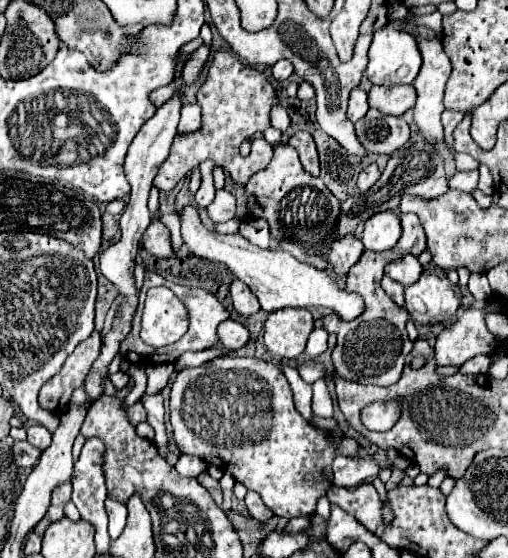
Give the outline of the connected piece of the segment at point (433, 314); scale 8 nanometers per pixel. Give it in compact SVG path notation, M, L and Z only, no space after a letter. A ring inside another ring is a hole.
M438 267L426 269L420 279L406 287L406 309L412 321L434 325L454 317L462 293Z

